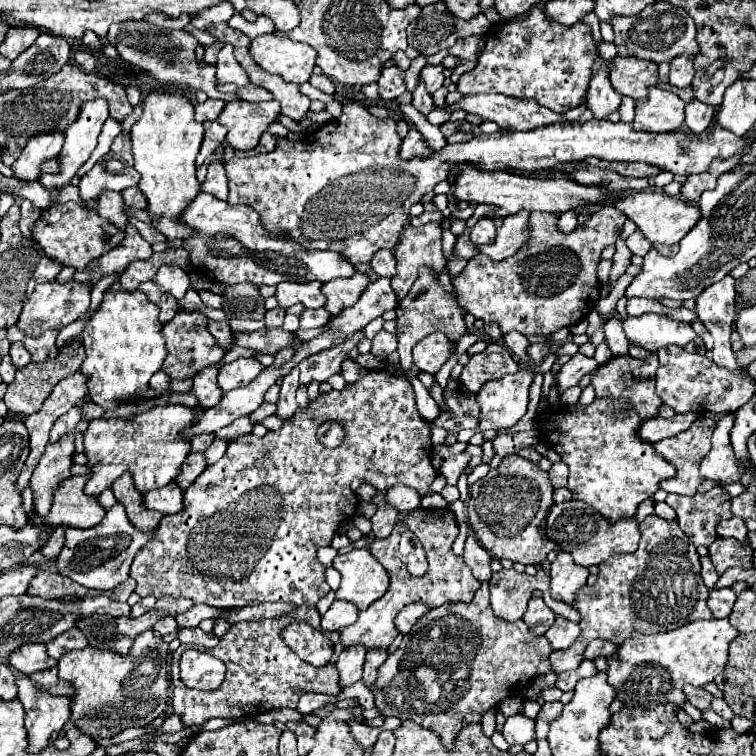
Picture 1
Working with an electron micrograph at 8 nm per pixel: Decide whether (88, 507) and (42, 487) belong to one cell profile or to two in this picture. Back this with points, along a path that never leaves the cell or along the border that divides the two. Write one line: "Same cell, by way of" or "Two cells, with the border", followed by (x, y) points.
Two cells, with the border (44, 516), (50, 512), (53, 490), (57, 489), (57, 486), (61, 484), (61, 480), (66, 480), (71, 476)

